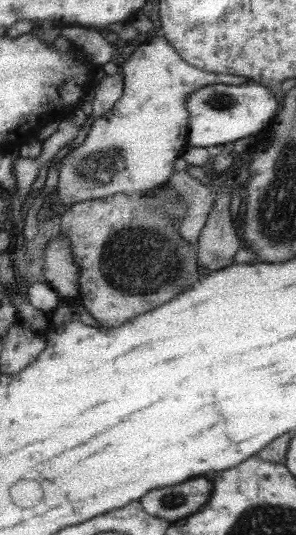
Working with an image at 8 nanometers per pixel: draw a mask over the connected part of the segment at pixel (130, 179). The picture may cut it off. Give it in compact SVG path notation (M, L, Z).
M156 34L152 36L152 40L149 38L139 45L125 61L121 71L125 78L124 96L111 112L95 120L86 140L66 157L62 166L59 166L57 198L64 206L71 207L84 201L102 199L118 193L144 194L147 190L168 184L172 174L172 162L182 154L187 144L186 120L189 114L188 110L184 110L187 96L208 84L232 85L246 82L244 76L208 74L206 71L202 72L202 69L188 66L163 34Z

